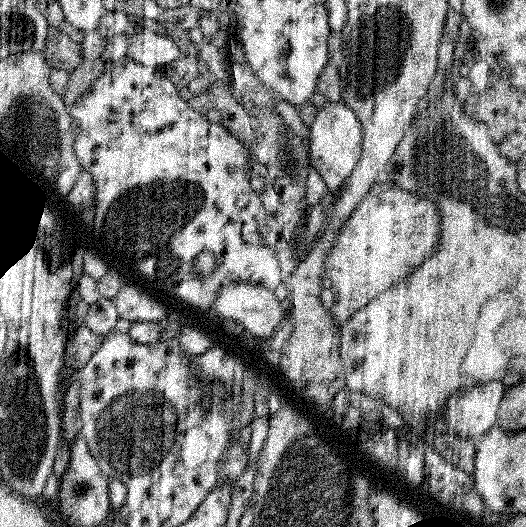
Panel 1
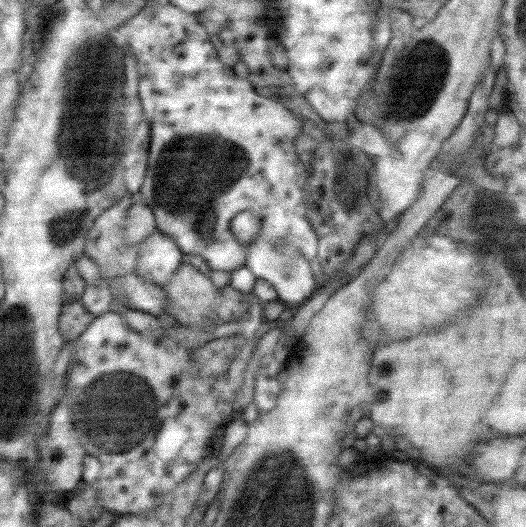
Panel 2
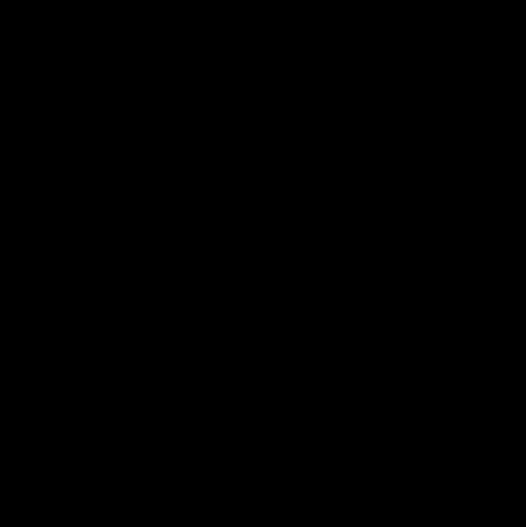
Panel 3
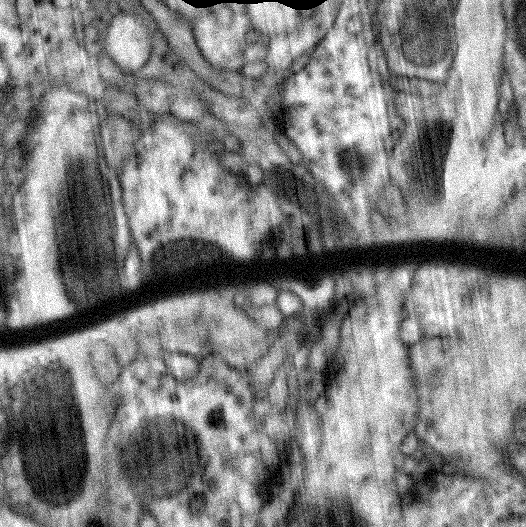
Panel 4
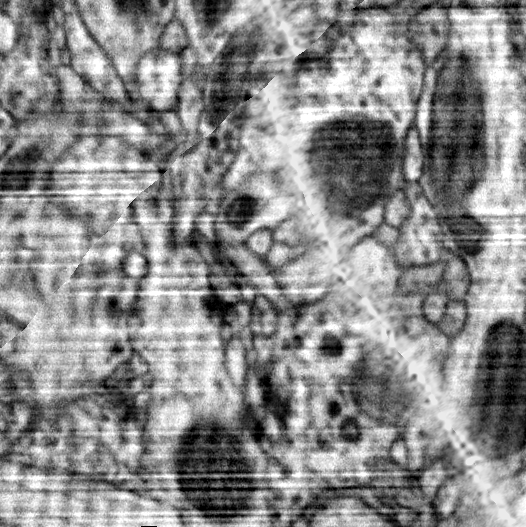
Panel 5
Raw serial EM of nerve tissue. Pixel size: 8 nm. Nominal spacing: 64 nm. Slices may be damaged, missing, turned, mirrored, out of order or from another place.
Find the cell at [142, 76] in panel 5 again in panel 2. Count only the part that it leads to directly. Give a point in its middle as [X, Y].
[398, 173]

